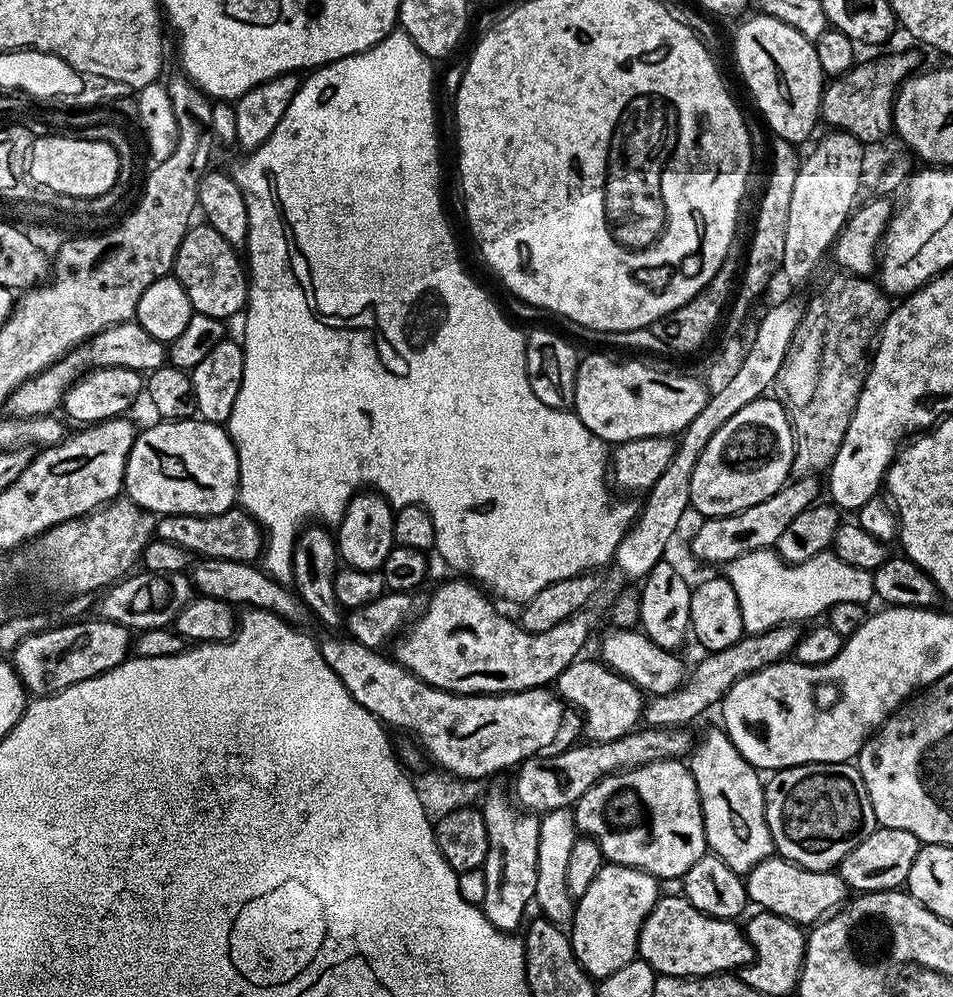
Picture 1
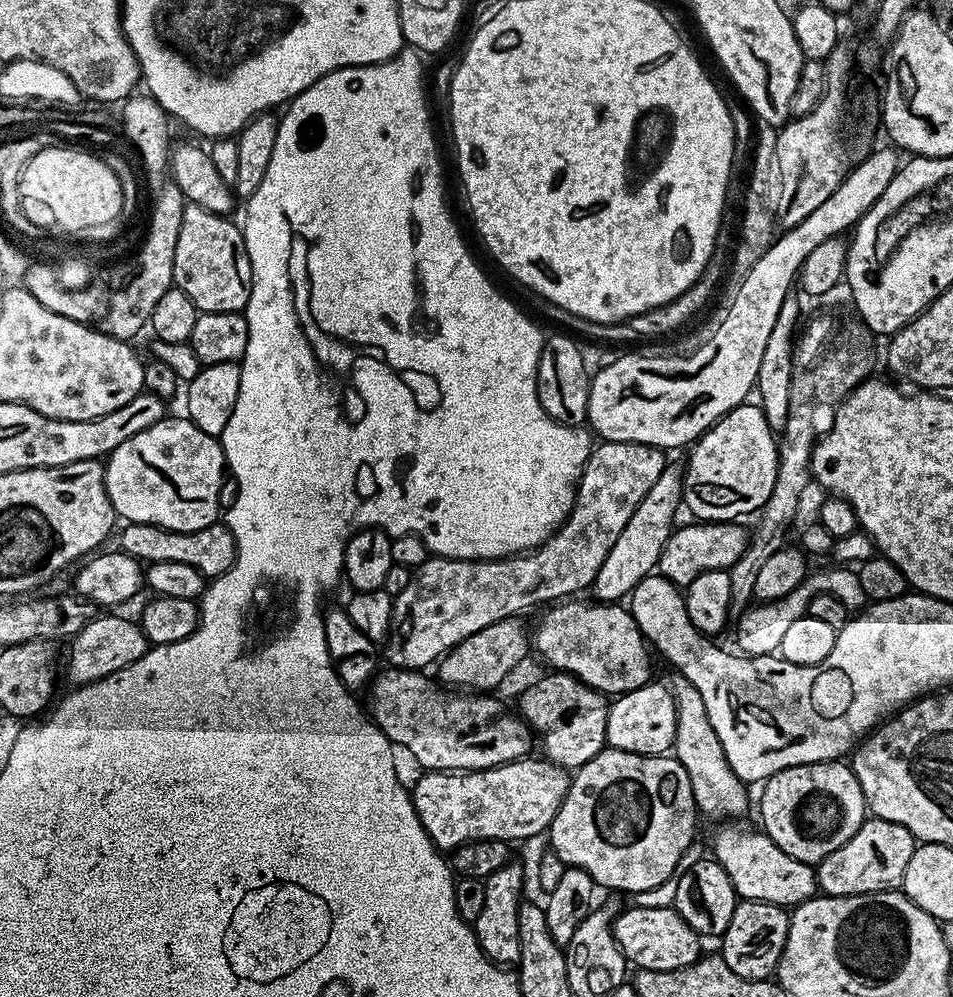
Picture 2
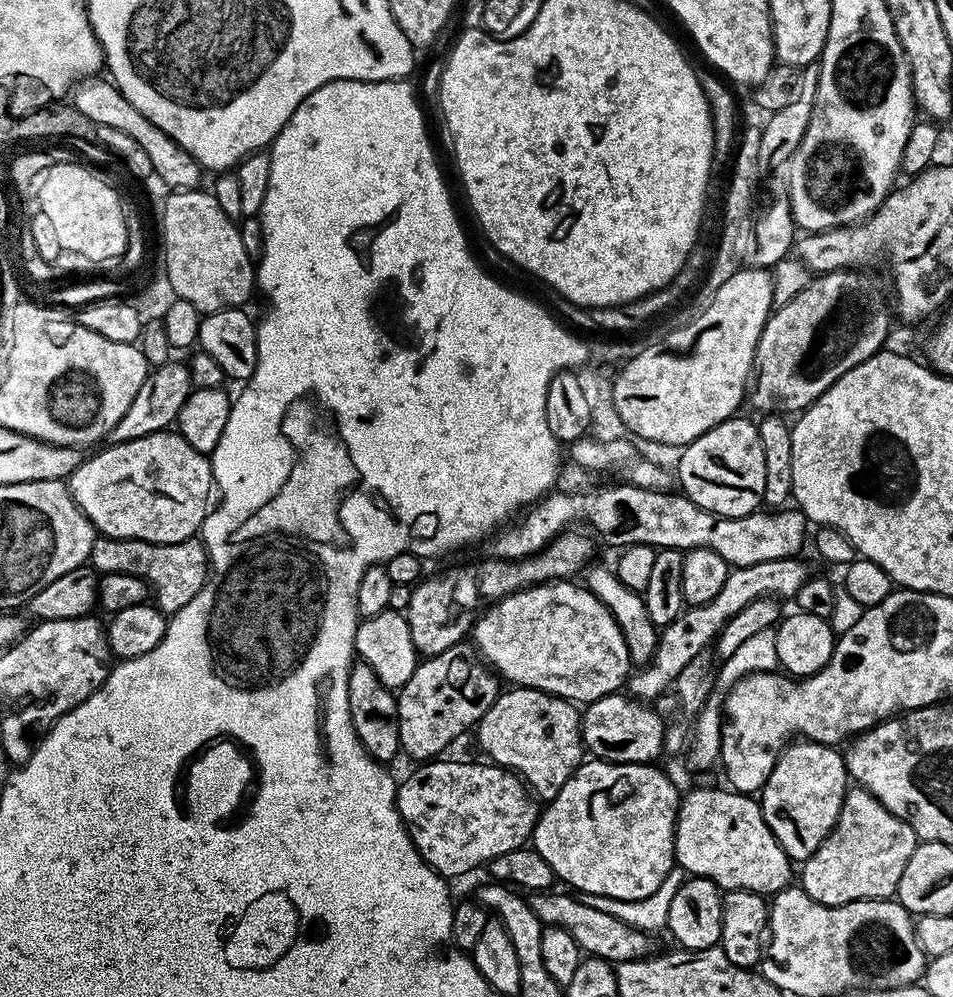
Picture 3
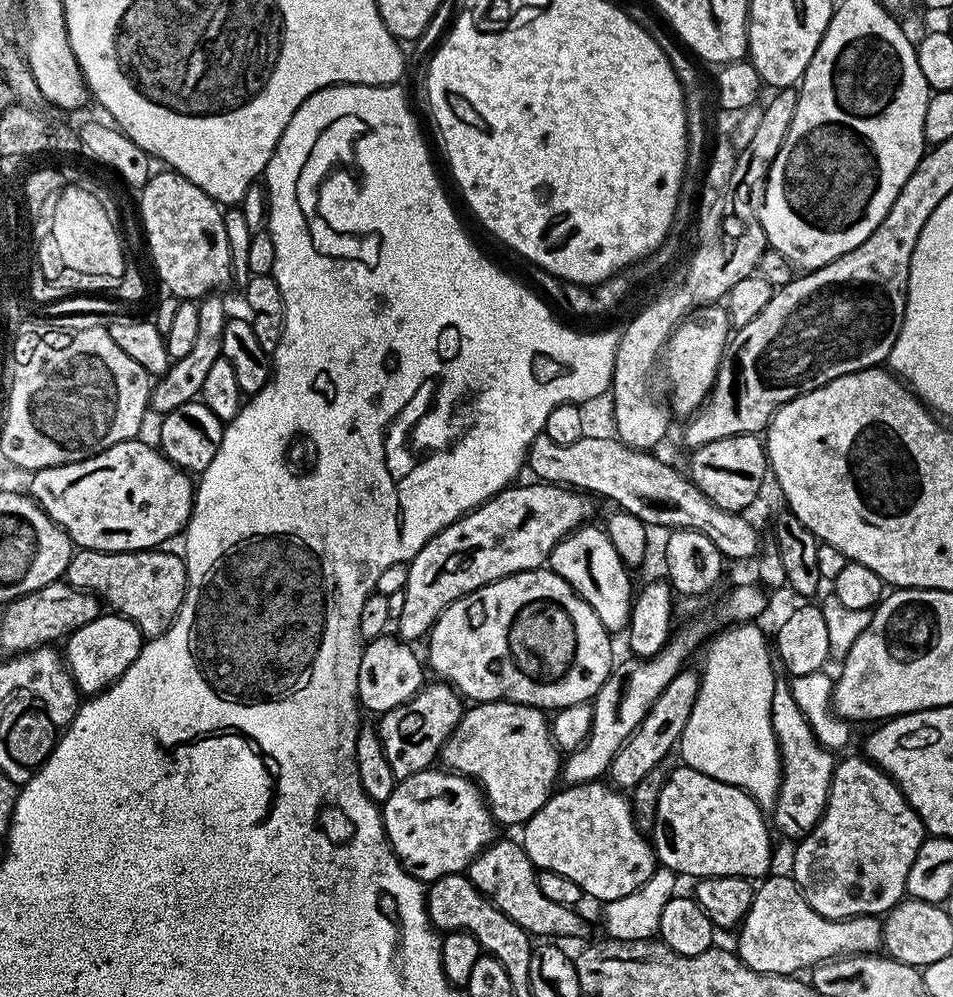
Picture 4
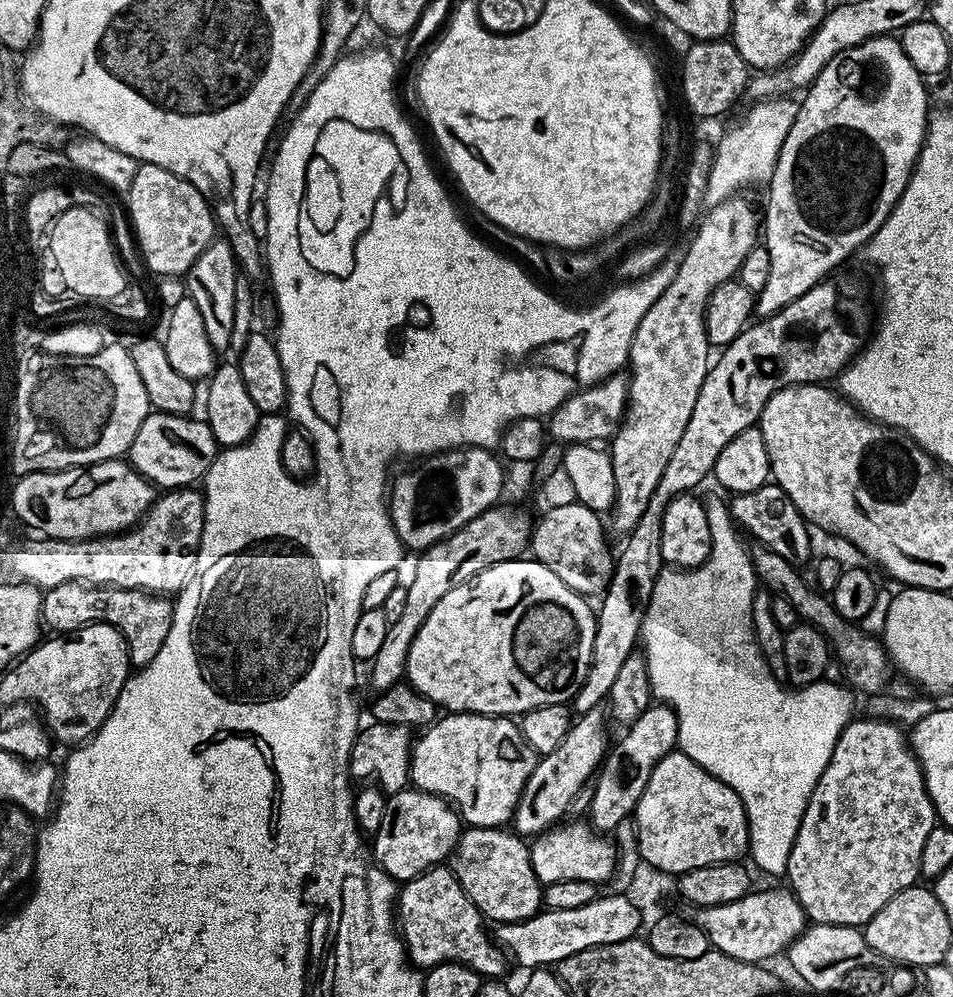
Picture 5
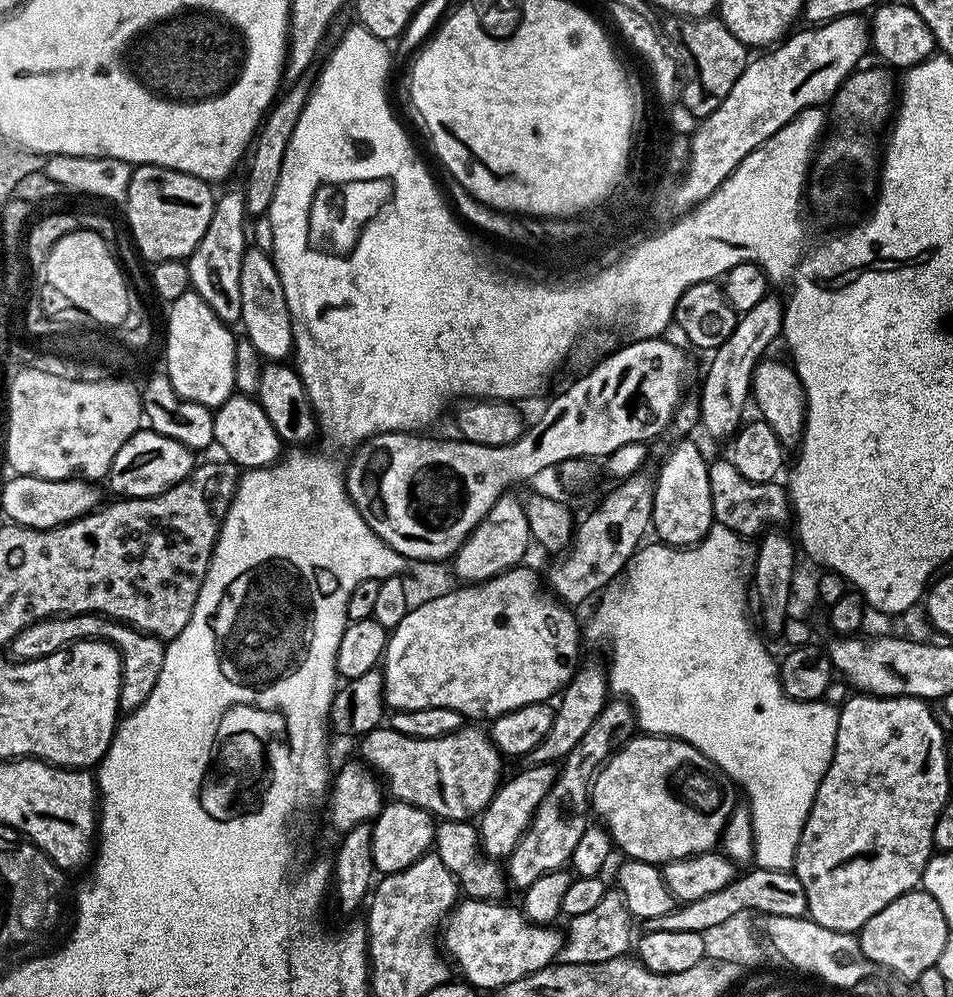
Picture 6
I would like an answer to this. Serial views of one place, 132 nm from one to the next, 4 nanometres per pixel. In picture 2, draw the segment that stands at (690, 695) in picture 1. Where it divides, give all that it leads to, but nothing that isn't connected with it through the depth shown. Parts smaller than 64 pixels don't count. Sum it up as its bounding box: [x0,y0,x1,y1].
[606,682,678,756]

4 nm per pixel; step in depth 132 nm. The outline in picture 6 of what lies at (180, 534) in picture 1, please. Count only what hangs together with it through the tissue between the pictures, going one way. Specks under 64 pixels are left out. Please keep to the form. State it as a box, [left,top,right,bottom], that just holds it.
[10,612,165,714]

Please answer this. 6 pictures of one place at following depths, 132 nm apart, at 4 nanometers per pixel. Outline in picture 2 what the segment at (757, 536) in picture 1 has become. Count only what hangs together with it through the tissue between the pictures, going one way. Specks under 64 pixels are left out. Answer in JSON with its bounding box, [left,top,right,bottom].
[658,522,750,586]

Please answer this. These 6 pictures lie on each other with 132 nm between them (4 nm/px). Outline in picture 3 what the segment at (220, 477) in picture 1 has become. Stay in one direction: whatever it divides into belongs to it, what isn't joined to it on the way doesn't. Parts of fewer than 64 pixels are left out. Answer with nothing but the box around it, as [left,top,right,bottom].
[66,430,214,544]

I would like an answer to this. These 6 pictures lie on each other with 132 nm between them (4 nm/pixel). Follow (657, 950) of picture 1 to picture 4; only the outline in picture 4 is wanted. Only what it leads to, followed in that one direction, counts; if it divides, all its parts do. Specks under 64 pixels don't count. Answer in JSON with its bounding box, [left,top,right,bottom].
[496,838,588,938]

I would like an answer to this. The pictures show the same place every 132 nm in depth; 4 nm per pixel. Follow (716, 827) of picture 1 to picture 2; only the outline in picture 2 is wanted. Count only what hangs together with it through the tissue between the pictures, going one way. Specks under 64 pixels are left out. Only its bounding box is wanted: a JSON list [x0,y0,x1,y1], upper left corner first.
[668,671,748,818]

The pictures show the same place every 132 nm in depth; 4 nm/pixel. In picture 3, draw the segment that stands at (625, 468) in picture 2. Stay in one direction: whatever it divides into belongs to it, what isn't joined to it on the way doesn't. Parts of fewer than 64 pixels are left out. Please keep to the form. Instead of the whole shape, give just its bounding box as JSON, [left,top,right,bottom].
[406,530,593,658]

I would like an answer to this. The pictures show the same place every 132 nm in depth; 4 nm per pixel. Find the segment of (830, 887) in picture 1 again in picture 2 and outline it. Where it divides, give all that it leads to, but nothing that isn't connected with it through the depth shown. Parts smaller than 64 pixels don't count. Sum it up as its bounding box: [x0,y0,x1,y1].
[714,822,818,906]

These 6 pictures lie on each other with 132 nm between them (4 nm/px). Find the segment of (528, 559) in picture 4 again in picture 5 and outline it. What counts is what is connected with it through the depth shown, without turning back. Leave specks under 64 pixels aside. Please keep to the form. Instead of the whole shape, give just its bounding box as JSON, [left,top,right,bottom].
[370,506,534,693]

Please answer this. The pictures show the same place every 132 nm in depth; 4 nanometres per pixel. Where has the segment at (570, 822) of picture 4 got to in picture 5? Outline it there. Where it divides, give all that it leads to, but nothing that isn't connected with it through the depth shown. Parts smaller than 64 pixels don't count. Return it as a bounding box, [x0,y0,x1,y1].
[531,822,616,886]

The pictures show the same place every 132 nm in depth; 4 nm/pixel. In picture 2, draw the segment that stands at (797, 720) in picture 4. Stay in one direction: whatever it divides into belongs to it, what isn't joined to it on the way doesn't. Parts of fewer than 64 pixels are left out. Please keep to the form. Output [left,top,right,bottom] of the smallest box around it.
[760,760,866,866]

